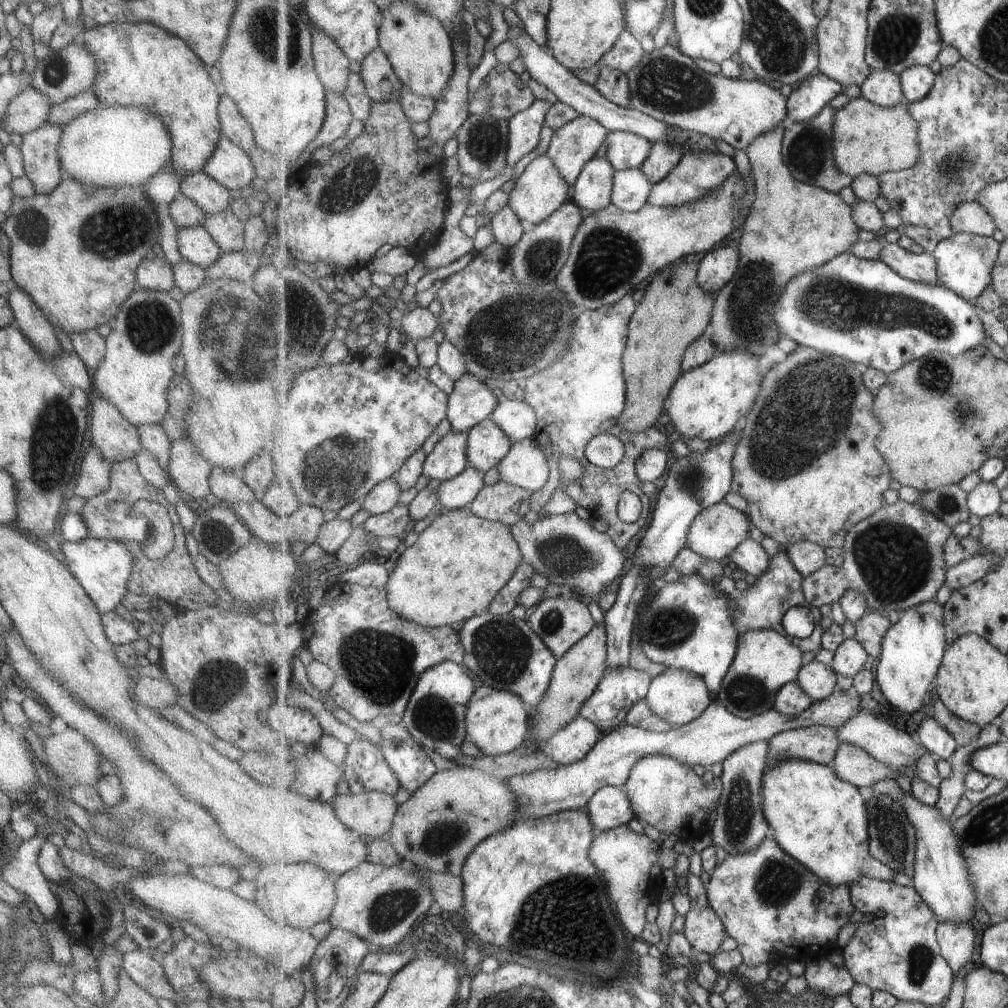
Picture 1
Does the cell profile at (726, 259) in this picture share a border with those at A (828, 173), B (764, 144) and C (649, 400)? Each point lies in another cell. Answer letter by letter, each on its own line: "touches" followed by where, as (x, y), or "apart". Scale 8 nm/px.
A: apart
B: touches (735, 274)
C: touches (700, 283)

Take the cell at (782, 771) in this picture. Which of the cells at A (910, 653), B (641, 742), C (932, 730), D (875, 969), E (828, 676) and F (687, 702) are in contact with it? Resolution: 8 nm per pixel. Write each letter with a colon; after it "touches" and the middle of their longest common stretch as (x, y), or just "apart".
A: apart
B: apart
C: apart
D: touches (870, 877)
E: apart
F: apart

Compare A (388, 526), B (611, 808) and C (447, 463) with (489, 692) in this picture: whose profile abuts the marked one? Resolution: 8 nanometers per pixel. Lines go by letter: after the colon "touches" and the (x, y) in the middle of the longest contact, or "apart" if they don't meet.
A: apart
B: apart
C: apart

